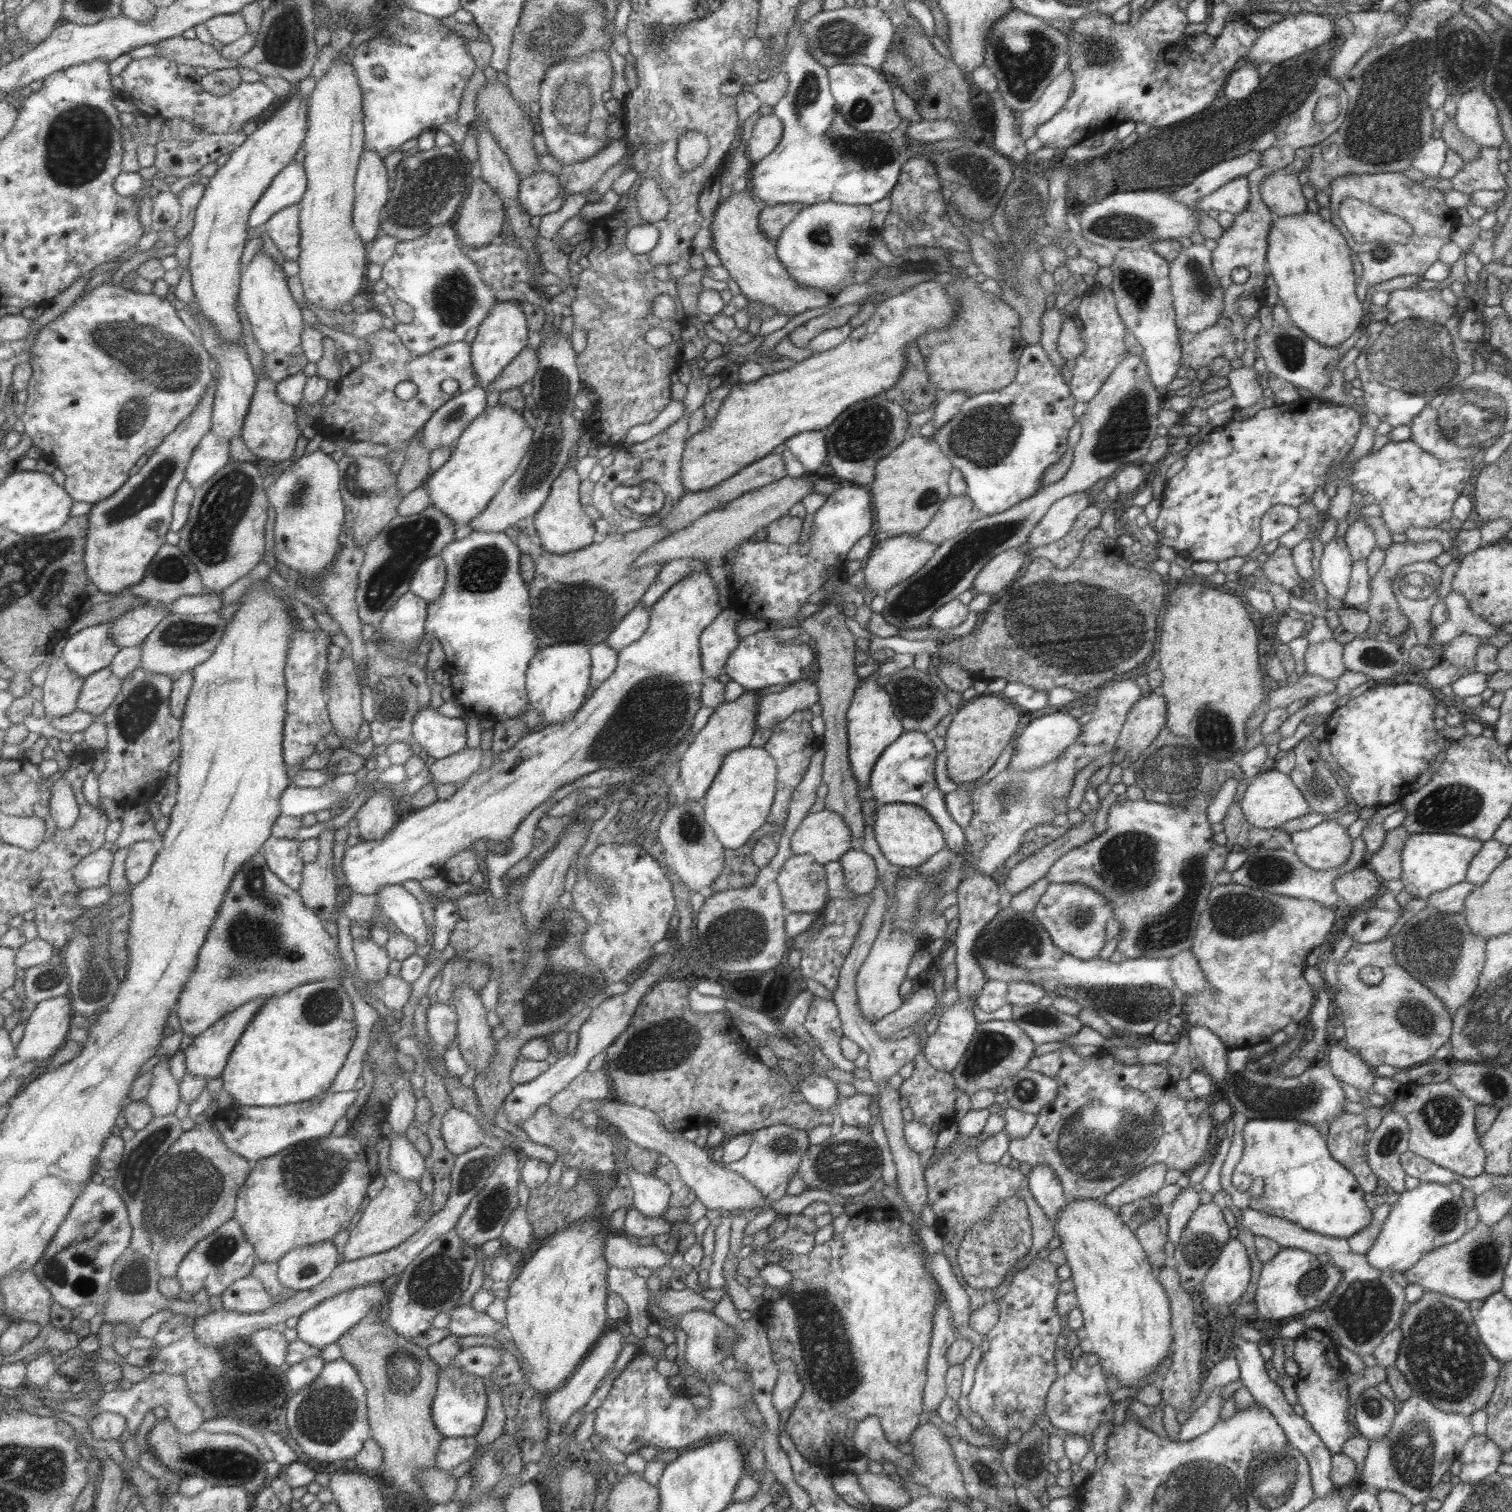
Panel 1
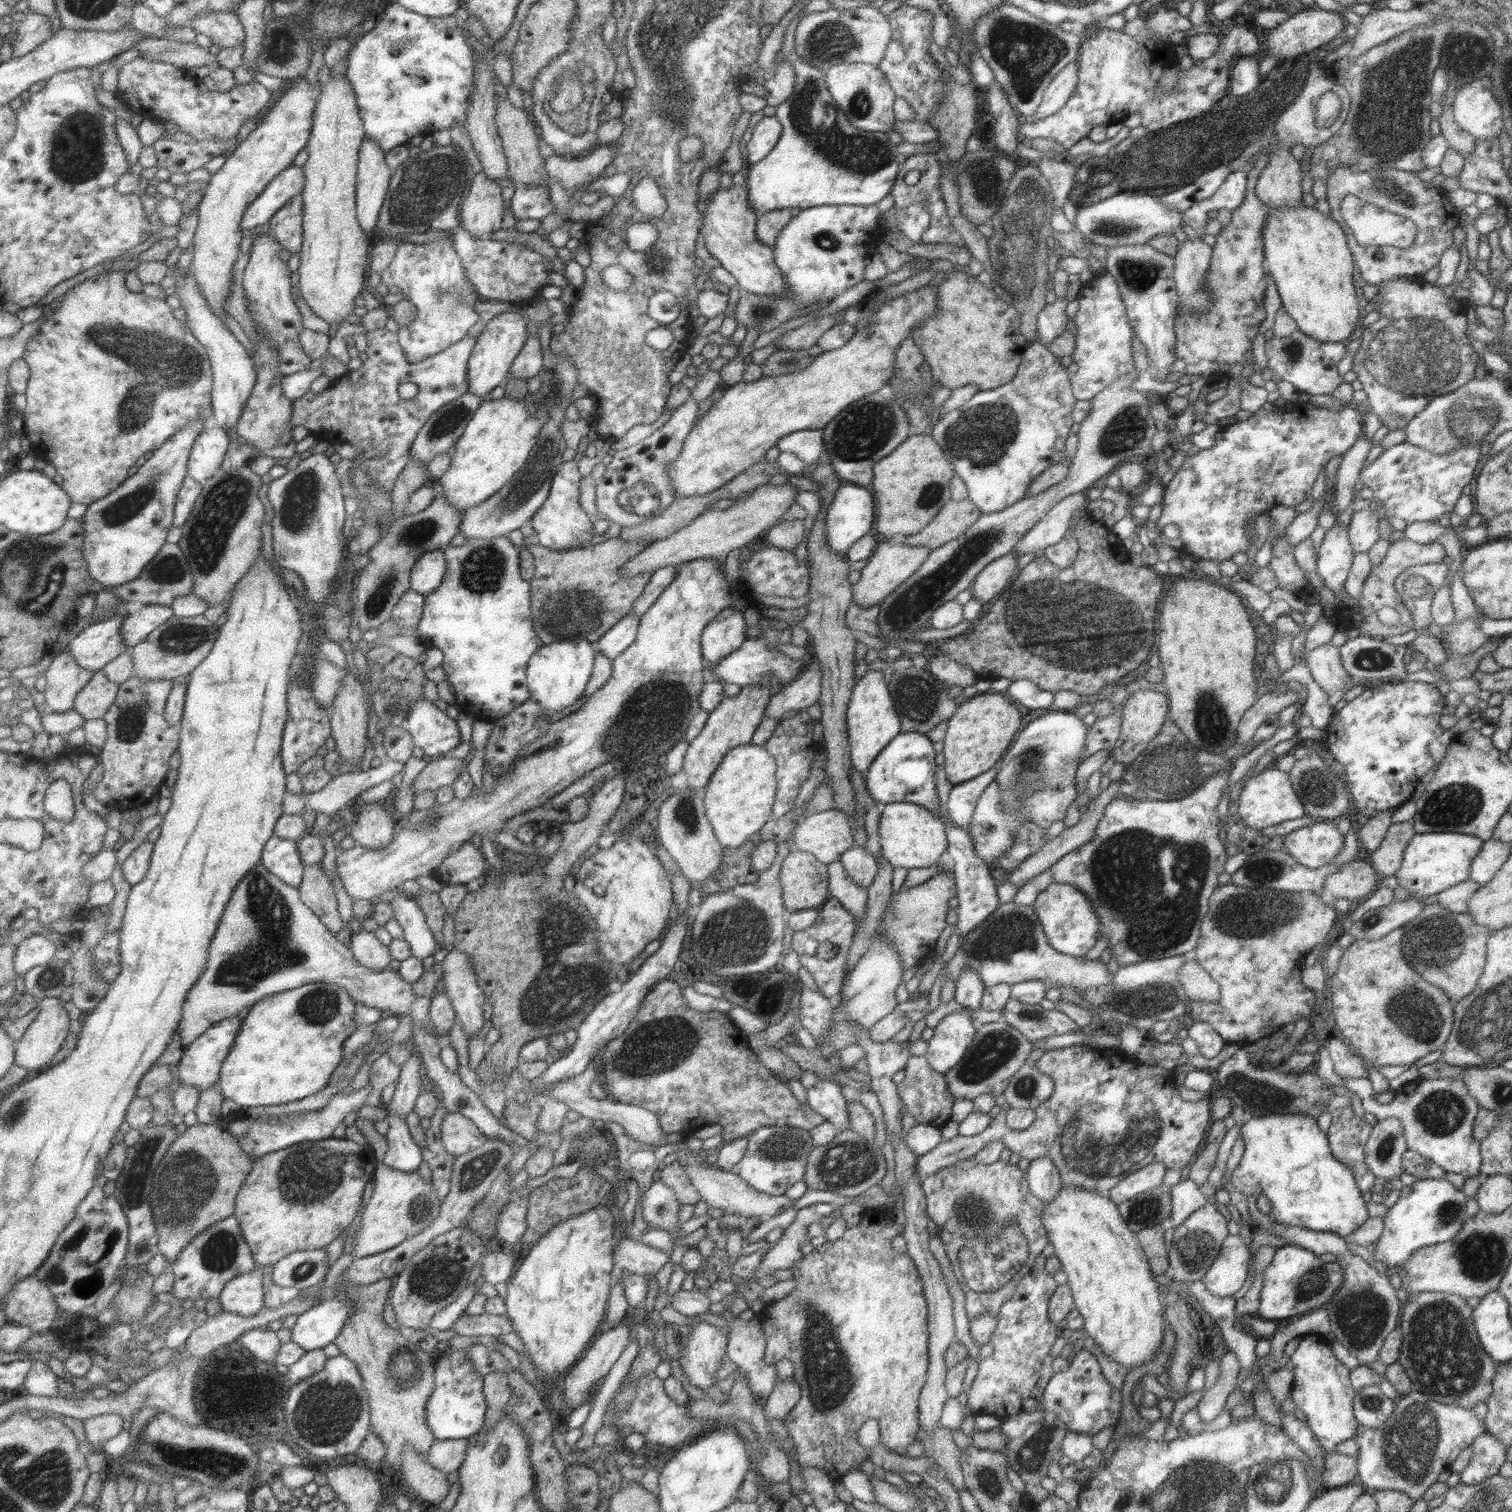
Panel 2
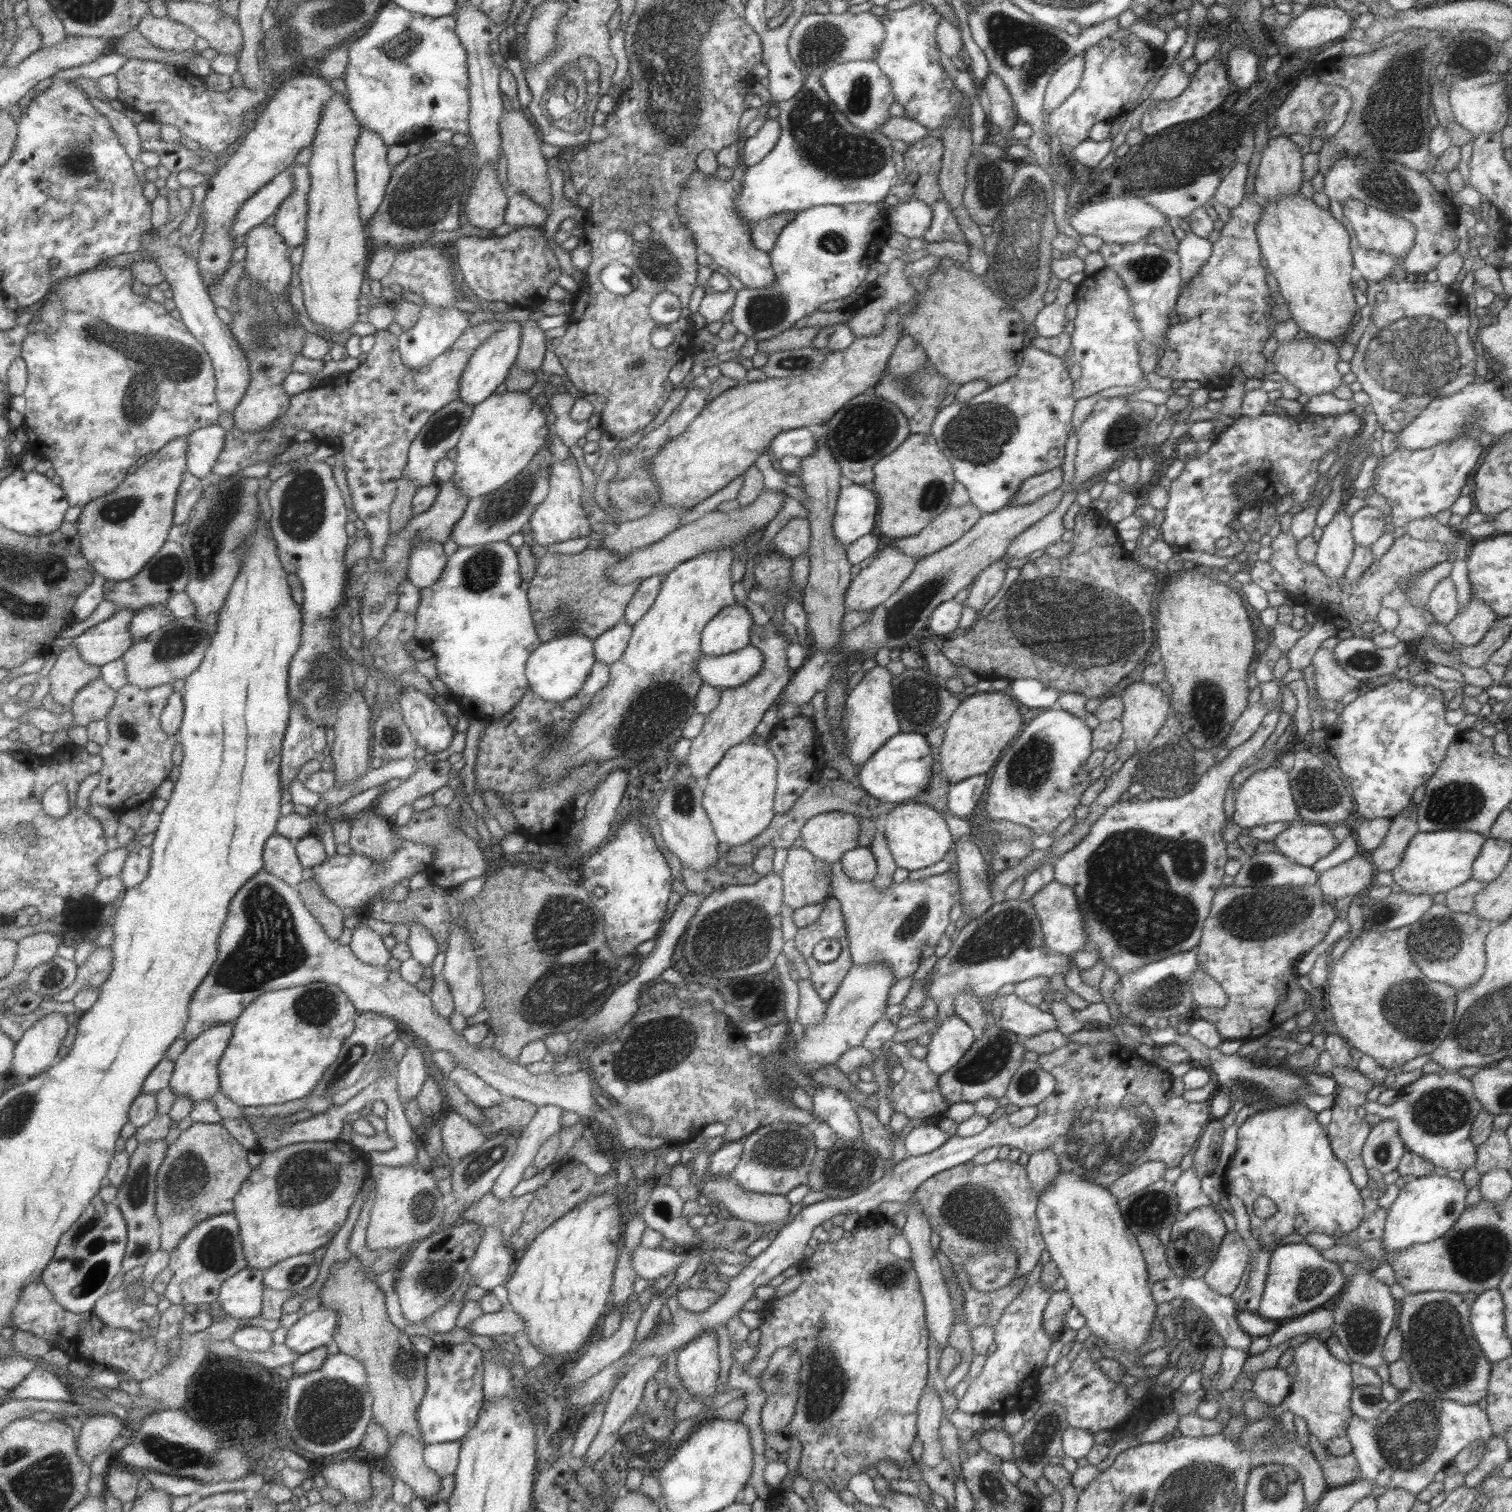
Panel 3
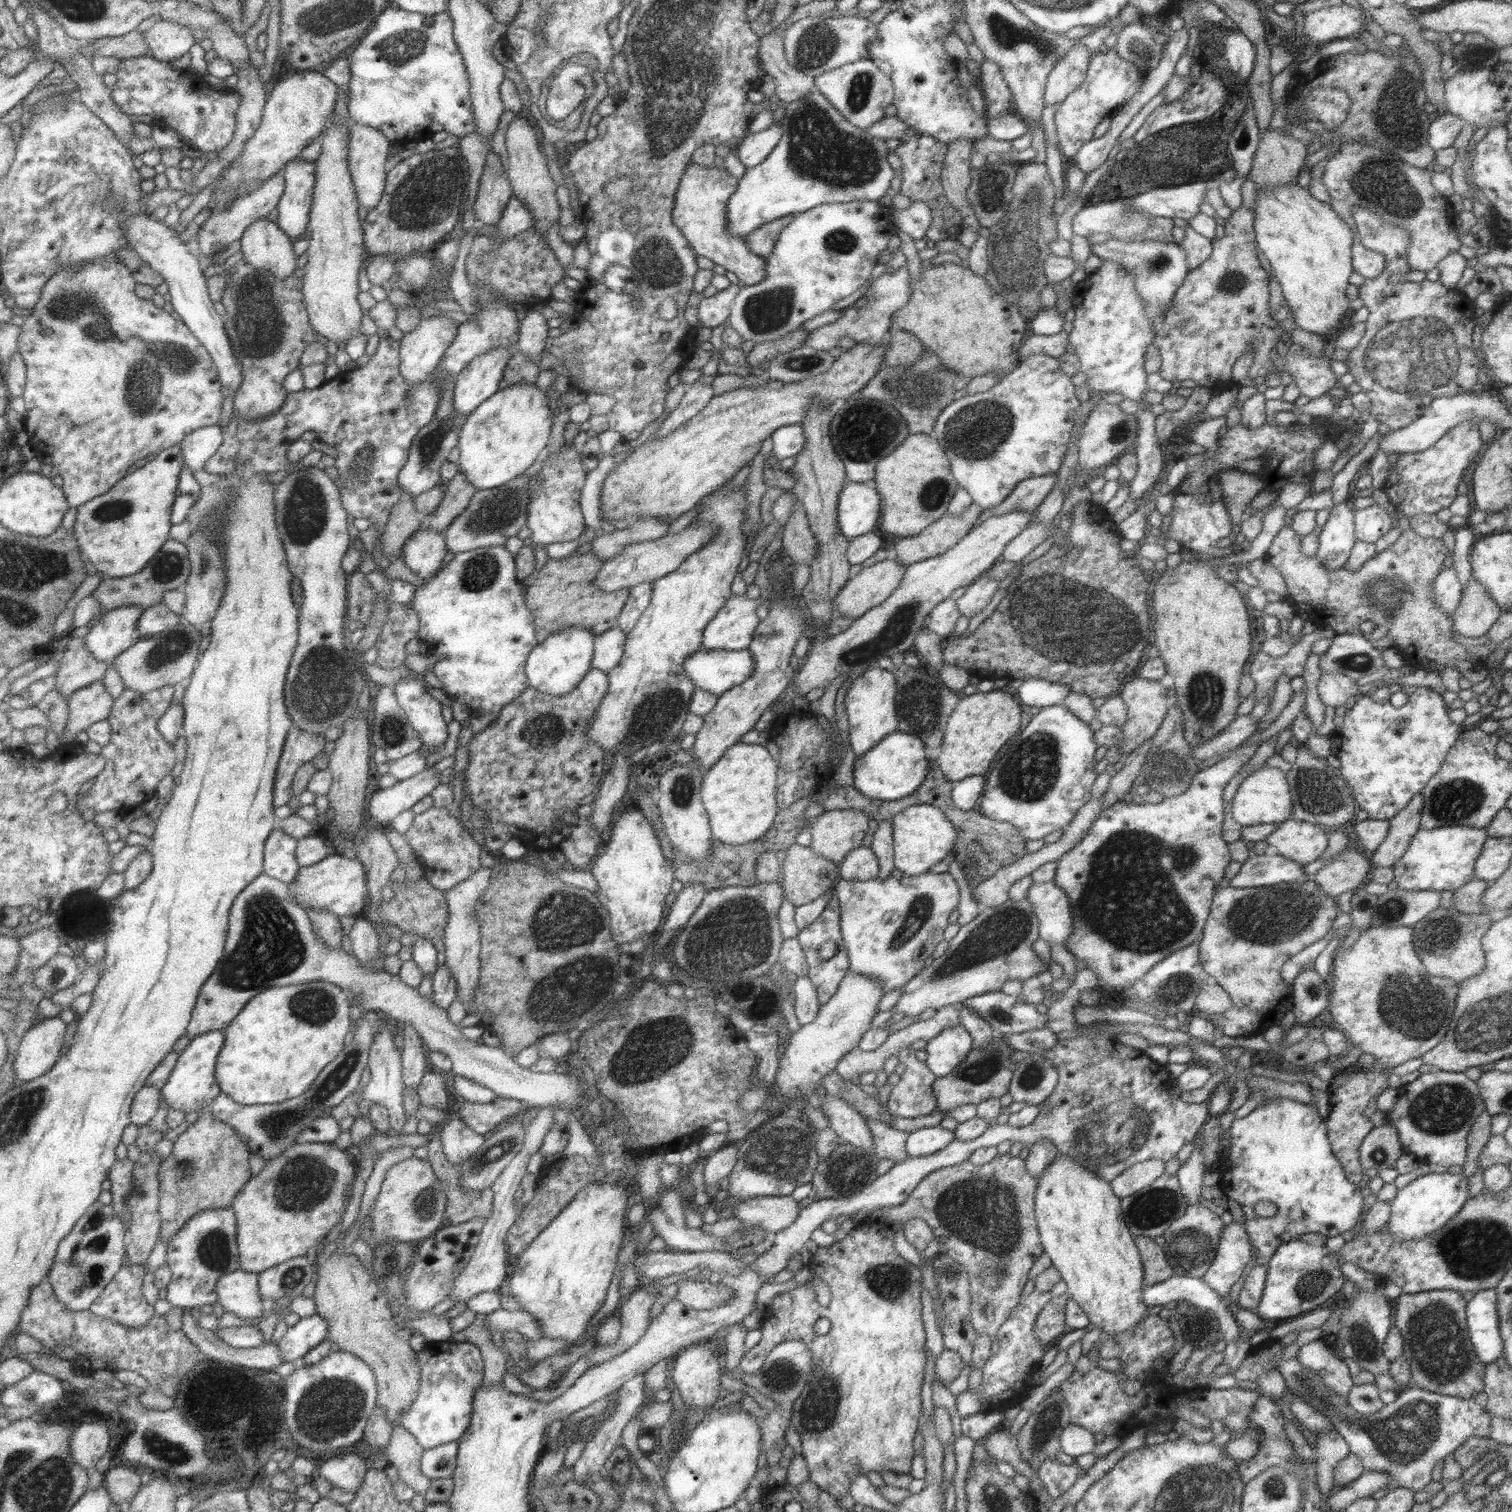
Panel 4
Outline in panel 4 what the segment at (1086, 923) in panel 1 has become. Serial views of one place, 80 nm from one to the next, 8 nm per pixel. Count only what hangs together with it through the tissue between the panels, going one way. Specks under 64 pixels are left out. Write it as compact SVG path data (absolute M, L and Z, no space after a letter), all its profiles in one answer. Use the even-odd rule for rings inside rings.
M1032 882L1025 898L1038 920L1038 938L1064 946L1065 939L1072 931L1065 893L1054 882Z

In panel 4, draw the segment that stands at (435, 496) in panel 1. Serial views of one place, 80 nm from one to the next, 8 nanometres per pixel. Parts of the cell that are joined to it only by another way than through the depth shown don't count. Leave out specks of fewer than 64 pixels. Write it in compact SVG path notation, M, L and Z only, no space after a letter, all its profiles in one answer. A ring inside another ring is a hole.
M513 383L497 389L468 414L458 434L456 447L460 455L455 463L476 490L505 484L526 472L538 455L545 452L555 417L549 407L545 390L537 389L535 383Z

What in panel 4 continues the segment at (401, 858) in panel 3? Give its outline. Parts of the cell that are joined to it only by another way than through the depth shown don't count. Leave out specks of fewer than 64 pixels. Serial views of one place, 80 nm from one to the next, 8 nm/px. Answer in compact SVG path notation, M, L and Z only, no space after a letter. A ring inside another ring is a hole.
M331 853L313 866L299 869L291 884L292 896L306 908L312 906L317 910L328 910L337 916L355 916L363 910L368 898L368 878L363 863L358 859L349 859L341 854Z

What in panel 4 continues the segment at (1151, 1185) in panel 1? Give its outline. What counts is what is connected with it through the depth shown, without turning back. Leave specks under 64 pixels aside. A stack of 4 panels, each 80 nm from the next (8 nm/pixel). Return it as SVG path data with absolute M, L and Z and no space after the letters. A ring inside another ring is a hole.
M1149 1159L1143 1162L1136 1162L1122 1170L1109 1186L1120 1199L1137 1192L1146 1184L1153 1182L1157 1177L1164 1173L1164 1162L1157 1159Z

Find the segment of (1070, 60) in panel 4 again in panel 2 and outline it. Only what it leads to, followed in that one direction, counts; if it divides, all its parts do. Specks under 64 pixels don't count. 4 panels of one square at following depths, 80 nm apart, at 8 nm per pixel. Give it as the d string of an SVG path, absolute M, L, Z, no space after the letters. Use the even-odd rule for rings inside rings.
M1069 62L1060 72L1055 74L1053 80L1045 88L1041 103L1033 114L1034 121L1041 120L1060 110L1071 97L1077 85L1077 62Z

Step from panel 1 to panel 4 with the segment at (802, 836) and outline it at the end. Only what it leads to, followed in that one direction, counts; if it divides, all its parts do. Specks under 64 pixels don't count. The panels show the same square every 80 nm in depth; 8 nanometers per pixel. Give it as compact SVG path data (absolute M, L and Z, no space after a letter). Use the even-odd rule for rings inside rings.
M831 809L821 813L807 826L811 835L811 850L839 866L845 855L861 844L869 820L859 809Z

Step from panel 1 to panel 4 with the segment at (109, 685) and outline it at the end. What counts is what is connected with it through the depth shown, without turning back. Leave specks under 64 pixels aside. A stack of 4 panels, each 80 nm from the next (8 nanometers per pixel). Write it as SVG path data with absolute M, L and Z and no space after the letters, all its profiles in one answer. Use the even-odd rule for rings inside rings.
M104 681L94 682L72 694L69 698L69 722L66 730L59 736L60 742L73 742L79 732L87 732L90 726L108 719L115 701Z

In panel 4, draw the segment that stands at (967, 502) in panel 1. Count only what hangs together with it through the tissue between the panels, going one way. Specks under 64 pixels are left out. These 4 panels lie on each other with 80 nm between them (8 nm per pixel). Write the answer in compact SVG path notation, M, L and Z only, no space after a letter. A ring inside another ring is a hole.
M972 502L961 515L951 517L944 514L920 534L900 537L899 542L893 544L897 563L908 567L915 562L921 562L949 550L969 533L981 511L982 508Z

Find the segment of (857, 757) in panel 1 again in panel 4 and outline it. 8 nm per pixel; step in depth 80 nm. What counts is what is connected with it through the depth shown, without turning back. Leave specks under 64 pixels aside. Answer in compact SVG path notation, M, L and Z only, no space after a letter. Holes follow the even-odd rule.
M877 666L870 667L858 674L844 695L844 708L848 720L849 744L854 756L861 756L886 734L897 731L898 716L894 698L897 675L882 670Z

